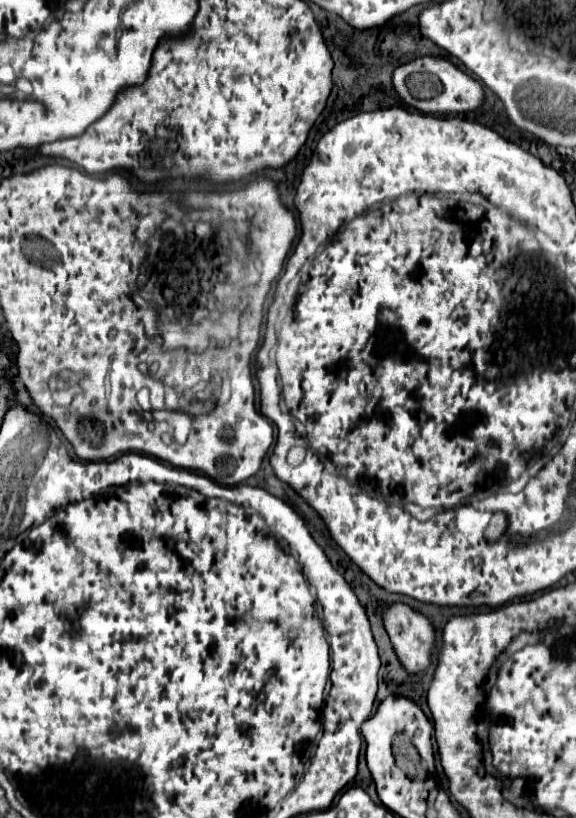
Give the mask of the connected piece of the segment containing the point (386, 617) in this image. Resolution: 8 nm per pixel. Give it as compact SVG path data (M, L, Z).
M392 603L392 605L384 605L382 621L384 621L384 629L390 637L390 643L396 651L398 661L404 667L404 671L408 675L424 673L432 665L432 649L434 649L434 641L436 641L436 629L430 623L430 619L426 619L422 613L414 611L412 607L408 607L404 603Z

